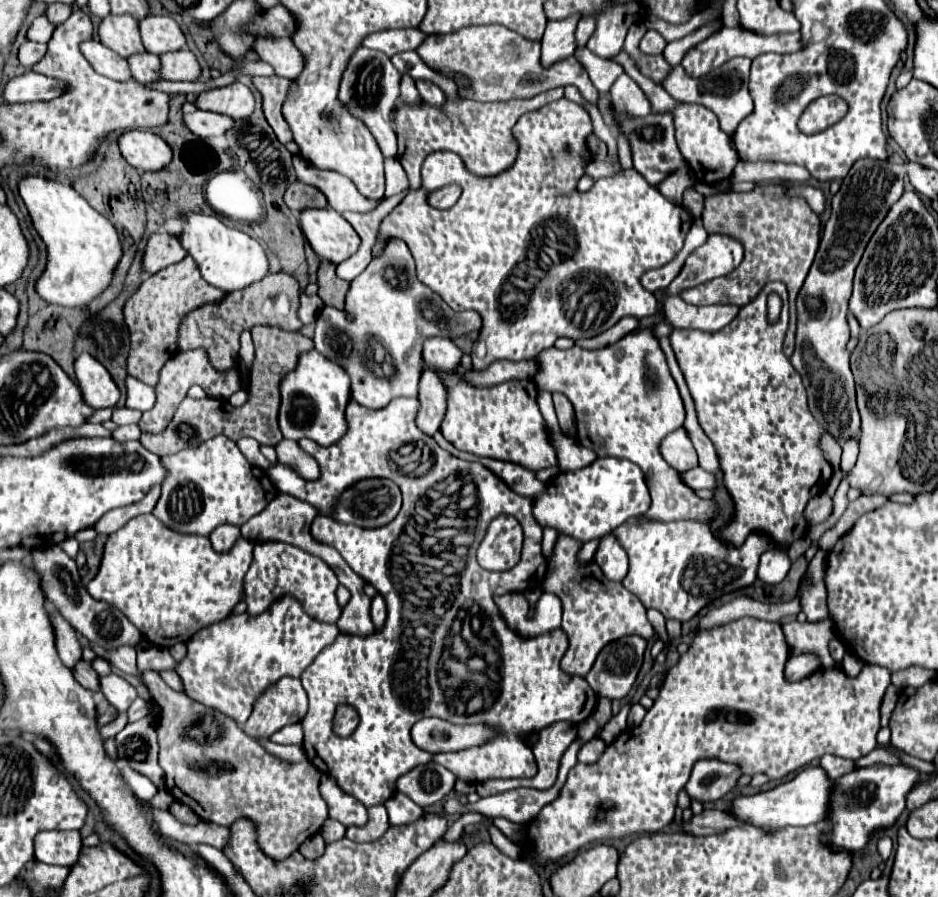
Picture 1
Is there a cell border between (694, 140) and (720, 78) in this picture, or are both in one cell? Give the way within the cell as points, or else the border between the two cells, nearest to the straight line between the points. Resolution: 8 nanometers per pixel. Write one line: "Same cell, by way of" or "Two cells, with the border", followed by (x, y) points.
Two cells, with the border (678, 102), (703, 104), (716, 114), (720, 128), (728, 136), (733, 137)

